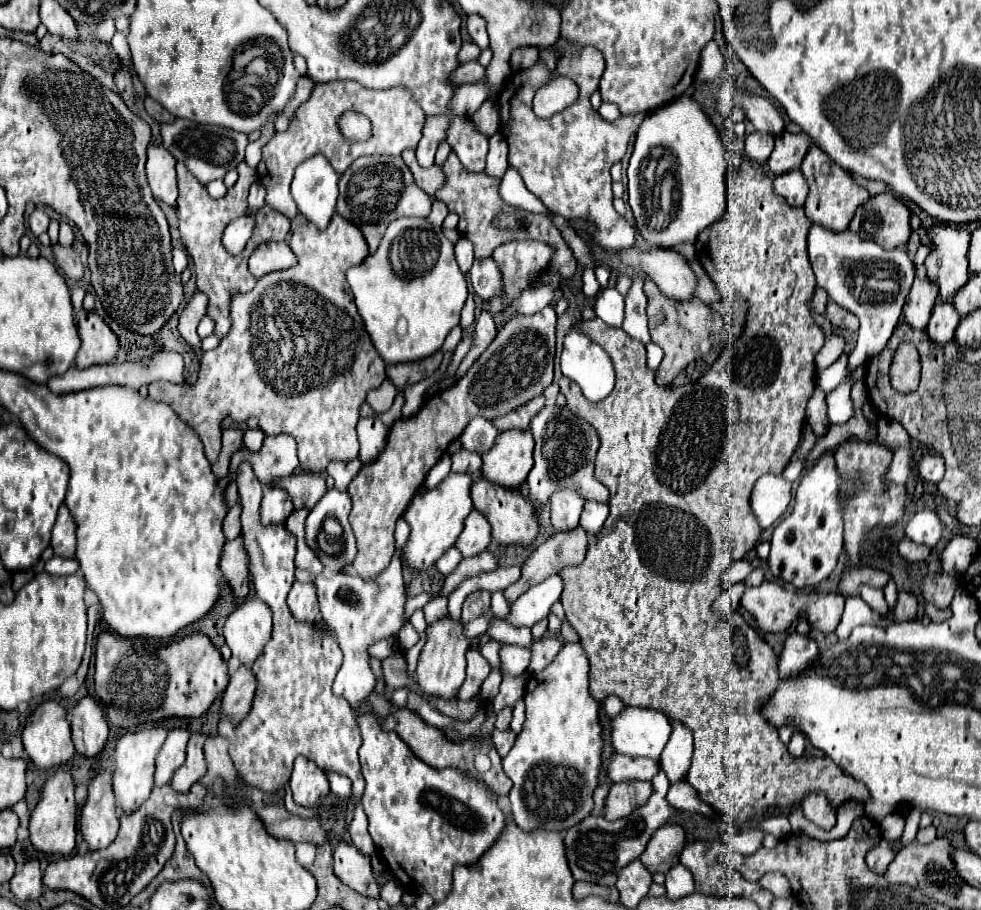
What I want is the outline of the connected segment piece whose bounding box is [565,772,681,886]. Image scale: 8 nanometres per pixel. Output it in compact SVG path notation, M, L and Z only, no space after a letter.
M659 772L651 784L653 784L653 794L651 794L649 802L645 806L637 808L627 818L609 822L603 816L587 816L585 820L581 820L579 824L575 824L573 828L567 830L565 846L567 846L569 868L571 868L575 880L585 880L585 882L601 884L601 886L615 886L621 868L625 868L629 862L633 862L635 858L639 858L643 854L653 832L657 828L661 828L663 824L667 824L673 816L681 816L681 812L673 810L665 798L667 788L669 788L669 780L667 780L665 772Z

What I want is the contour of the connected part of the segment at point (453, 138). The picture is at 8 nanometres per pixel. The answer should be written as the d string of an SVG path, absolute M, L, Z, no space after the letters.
M467 118L451 120L451 128L447 130L447 142L469 172L485 170L489 138L483 136L481 132L477 132Z

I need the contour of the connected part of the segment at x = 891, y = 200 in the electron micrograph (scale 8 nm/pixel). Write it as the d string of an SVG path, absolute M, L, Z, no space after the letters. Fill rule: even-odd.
M883 192L883 194L869 196L869 200L857 208L857 212L849 224L849 230L857 232L863 240L873 240L881 248L891 250L891 248L907 244L907 240L911 236L909 218L911 218L911 210L905 206L905 202L901 198L897 198L893 192Z

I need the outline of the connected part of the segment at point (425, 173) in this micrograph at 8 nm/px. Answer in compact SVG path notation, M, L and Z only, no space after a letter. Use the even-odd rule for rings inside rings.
M405 150L405 152L403 152L403 160L405 160L405 164L409 166L415 184L417 184L423 192L427 192L429 196L433 196L433 194L445 184L445 174L443 174L443 170L437 168L437 166L431 166L431 168L427 168L427 170L421 168L421 166L417 164L415 154L413 154L411 150Z

